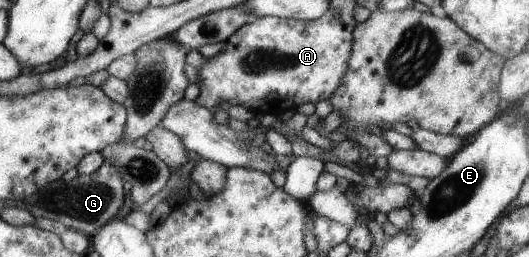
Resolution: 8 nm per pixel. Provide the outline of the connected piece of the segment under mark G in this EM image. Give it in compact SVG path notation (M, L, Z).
M103 160L100 167L91 174L80 174L67 182L58 178L20 200L30 207L28 212L34 218L53 219L90 237L100 226L115 217L116 211L122 205L126 187L113 161Z

